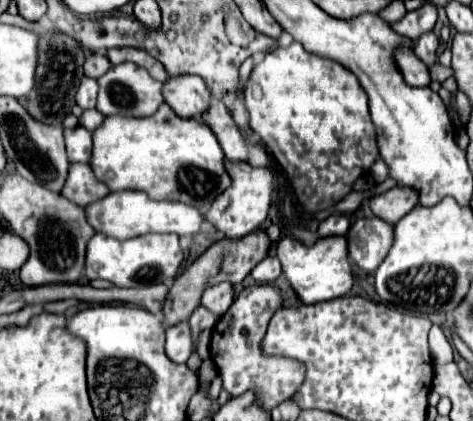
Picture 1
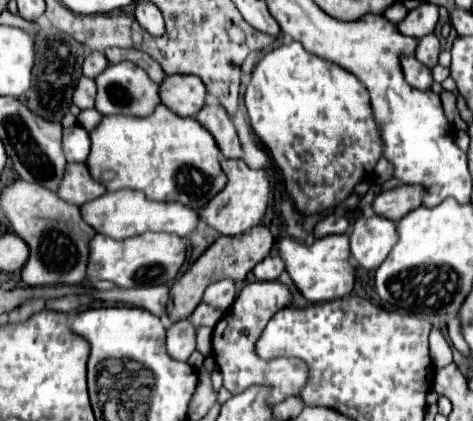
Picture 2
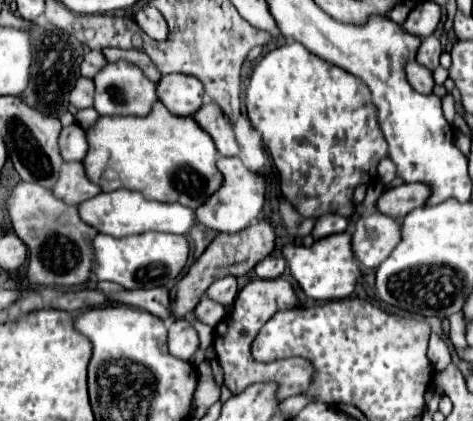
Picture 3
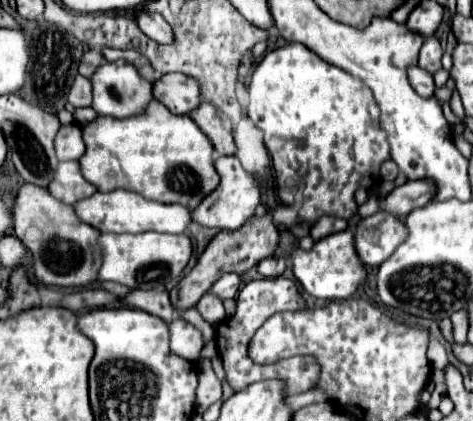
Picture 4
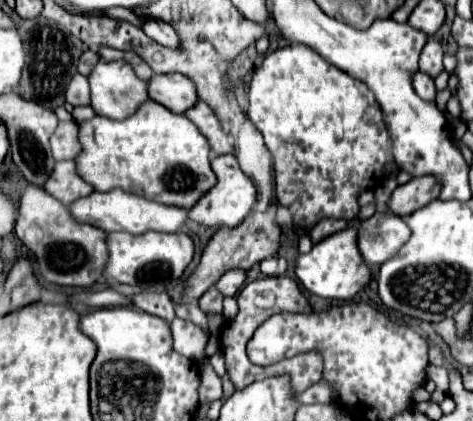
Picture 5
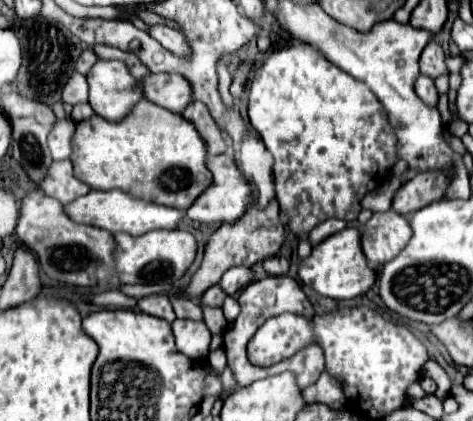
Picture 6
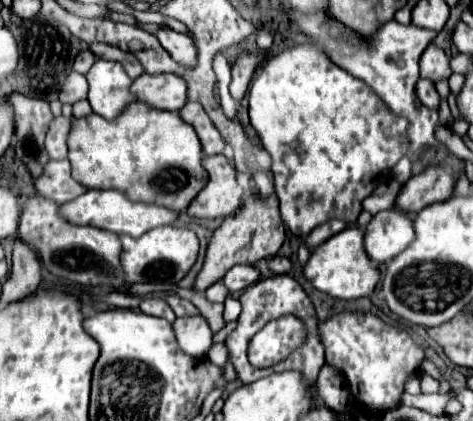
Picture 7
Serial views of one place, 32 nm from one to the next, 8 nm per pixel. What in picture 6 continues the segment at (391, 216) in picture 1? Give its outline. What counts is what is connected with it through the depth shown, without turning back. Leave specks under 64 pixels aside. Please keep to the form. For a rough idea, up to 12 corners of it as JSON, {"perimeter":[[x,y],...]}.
{"perimeter":[[440,172],[416,174],[402,184],[392,210],[408,216],[442,198]]}

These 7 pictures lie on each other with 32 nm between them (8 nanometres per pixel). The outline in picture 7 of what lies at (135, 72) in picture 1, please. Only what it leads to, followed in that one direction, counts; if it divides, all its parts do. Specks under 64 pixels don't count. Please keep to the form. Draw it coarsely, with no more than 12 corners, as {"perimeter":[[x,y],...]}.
{"perimeter":[[96,60],[88,102],[114,120],[136,102],[122,64]]}

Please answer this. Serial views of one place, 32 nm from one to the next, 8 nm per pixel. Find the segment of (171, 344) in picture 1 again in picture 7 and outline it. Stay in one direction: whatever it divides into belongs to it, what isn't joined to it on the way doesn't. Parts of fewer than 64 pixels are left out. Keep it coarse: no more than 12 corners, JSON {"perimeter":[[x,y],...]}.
{"perimeter":[[202,316],[176,318],[182,352],[206,358],[212,330]]}

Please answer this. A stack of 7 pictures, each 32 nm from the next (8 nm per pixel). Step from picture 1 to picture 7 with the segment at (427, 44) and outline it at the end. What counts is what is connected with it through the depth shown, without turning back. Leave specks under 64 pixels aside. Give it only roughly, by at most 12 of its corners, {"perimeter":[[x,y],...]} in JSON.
{"perimeter":[[436,44],[420,56],[420,76],[450,76],[448,56]]}

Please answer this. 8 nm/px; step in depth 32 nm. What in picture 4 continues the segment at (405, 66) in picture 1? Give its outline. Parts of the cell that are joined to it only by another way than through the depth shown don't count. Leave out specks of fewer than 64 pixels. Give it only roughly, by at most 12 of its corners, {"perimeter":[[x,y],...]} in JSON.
{"perimeter":[[414,64],[408,68],[410,86],[420,96],[434,94],[434,78]]}

